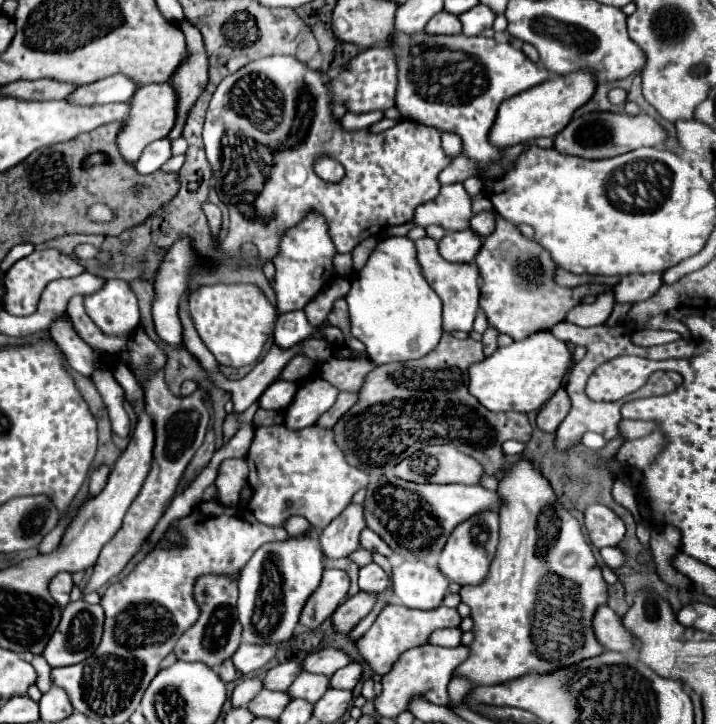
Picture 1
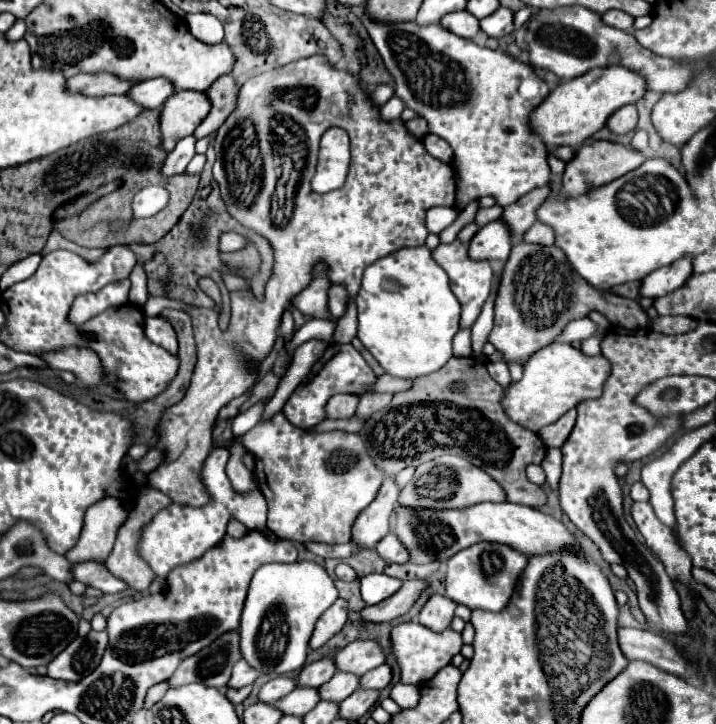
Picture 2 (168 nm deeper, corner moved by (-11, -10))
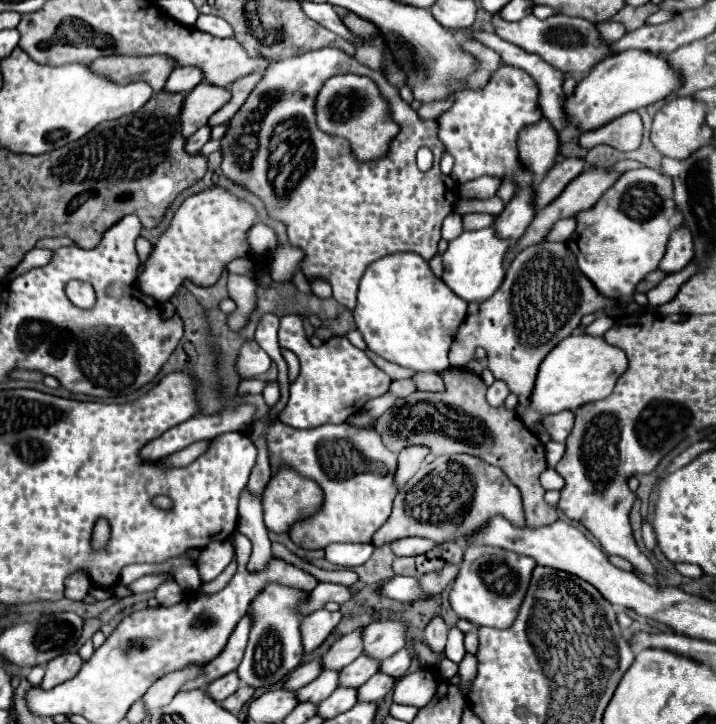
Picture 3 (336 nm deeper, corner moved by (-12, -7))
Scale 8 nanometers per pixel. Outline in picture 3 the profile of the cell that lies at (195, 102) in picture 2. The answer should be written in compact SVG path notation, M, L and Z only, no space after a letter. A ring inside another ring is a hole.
M198 83L186 97L180 109L182 137L188 139L194 131L204 127L214 111L226 105L230 99L228 89L212 87L210 83Z

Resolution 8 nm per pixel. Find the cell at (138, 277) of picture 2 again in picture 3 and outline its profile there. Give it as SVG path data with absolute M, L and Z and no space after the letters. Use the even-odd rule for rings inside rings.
M138 237L138 239L136 239L136 251L138 251L138 257L140 257L138 275L142 275L142 271L144 271L144 265L146 265L148 257L150 257L150 251L152 251L152 243L150 243L150 241L146 241L144 237Z

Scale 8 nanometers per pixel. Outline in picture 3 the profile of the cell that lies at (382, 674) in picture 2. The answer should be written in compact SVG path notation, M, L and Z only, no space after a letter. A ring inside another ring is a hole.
M406 649L398 651L396 655L392 655L380 663L380 671L394 679L400 679L408 671L408 667L410 667L410 653Z

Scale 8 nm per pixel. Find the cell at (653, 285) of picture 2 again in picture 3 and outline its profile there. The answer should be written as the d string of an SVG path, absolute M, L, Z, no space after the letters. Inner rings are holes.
M684 227L684 231L676 231L676 235L672 235L672 243L668 243L668 251L666 251L664 259L660 261L658 269L664 271L666 275L678 273L692 261L692 257L694 257L692 235Z

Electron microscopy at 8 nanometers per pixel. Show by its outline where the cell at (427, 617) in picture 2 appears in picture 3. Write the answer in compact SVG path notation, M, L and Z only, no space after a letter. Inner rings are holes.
M434 617L430 619L430 623L426 625L424 629L424 641L436 651L444 651L444 645L446 645L446 635L448 635L448 625L442 617Z

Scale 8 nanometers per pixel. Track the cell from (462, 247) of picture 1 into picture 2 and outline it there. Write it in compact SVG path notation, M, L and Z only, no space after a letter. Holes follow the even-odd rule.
M503 220L489 222L479 228L479 232L469 242L471 258L487 258L487 260L507 260L513 246L513 238L509 226Z

